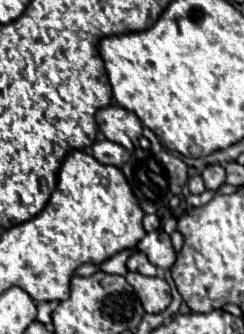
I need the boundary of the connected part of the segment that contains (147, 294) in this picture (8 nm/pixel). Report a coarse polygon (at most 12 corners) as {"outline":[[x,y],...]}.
{"outline":[[128,272],[148,314],[168,308],[170,286],[160,276],[148,278]]}

